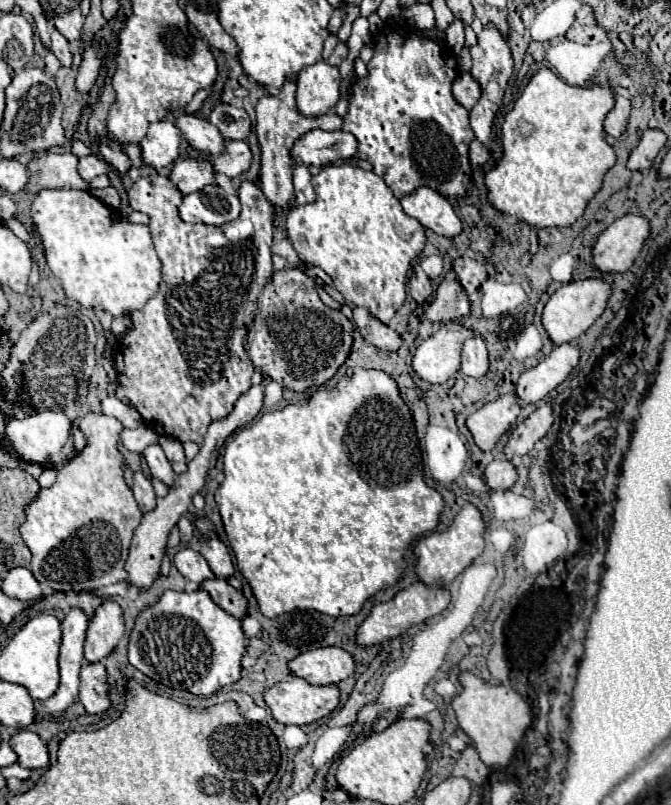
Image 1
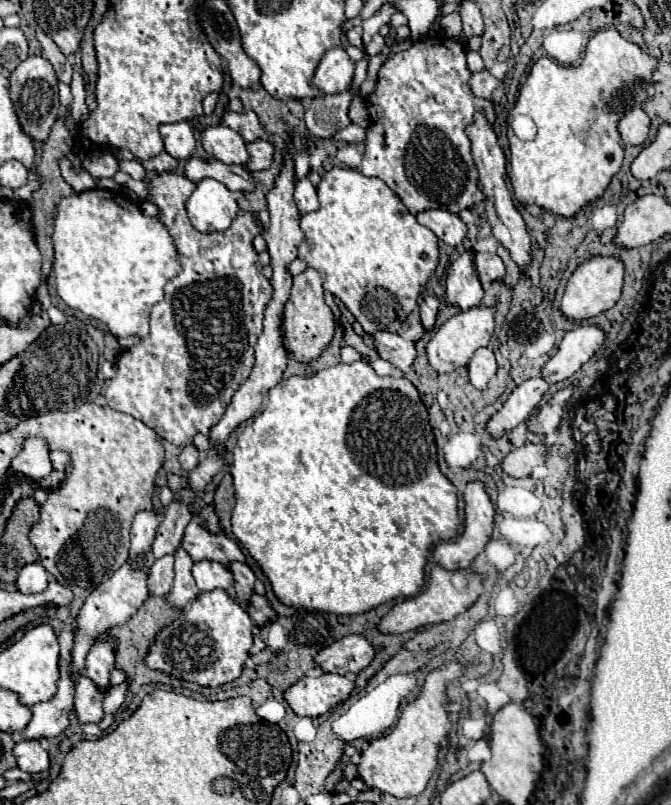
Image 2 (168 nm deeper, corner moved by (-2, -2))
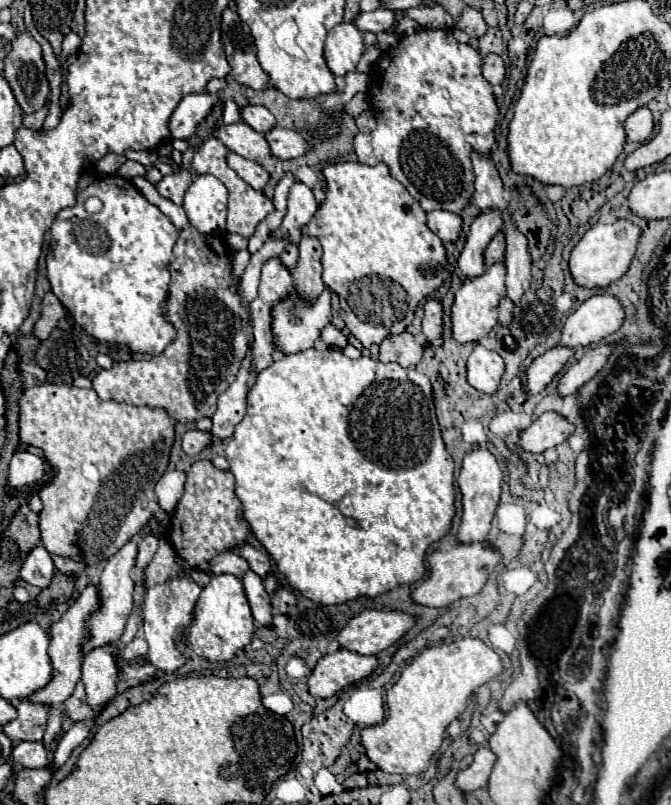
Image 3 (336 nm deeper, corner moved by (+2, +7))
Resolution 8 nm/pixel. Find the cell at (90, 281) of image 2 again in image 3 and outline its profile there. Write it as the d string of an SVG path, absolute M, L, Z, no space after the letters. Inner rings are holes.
M99 176L93 184L89 184L85 190L77 192L77 204L71 208L63 208L57 212L53 224L51 224L51 250L47 254L47 276L51 282L51 290L53 294L61 300L61 304L67 308L67 312L73 316L73 320L89 334L93 336L97 342L105 342L105 344L113 344L113 346L127 346L131 352L139 352L139 354L161 354L165 350L165 346L175 338L175 328L173 324L169 324L165 320L165 312L163 312L163 304L167 300L167 292L169 292L169 264L173 262L173 246L177 242L177 228L171 224L171 220L151 202L145 200L145 196L133 186L131 180L121 178L121 176ZM89 196L97 196L103 202L103 210L97 214L89 214L85 210L85 200Z

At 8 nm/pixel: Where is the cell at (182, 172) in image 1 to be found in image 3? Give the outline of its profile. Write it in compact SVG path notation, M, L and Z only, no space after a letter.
M229 154L227 162L249 186L253 186L257 192L263 192L263 188L269 182L269 172L263 166L259 166L257 162L251 162L239 154Z

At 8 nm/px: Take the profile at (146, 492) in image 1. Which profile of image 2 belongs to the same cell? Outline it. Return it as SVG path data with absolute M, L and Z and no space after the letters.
M139 511L131 527L131 553L129 555L149 553L149 547L157 535L157 527L159 527L159 519L155 511Z

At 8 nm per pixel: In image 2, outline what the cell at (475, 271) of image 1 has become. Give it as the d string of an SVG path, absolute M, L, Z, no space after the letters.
M475 253L473 265L481 283L493 283L505 275L505 265L497 253Z

